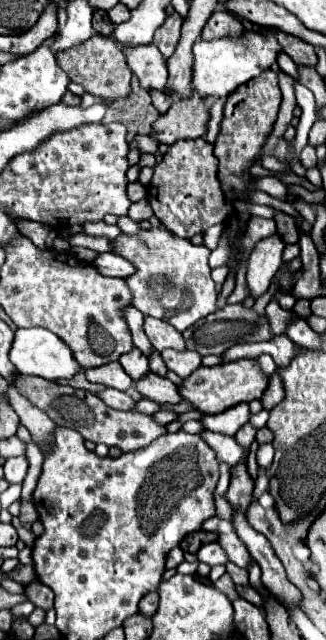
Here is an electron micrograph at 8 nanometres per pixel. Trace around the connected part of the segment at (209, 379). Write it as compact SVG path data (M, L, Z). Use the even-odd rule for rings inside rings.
M235 360L211 368L197 368L191 376L183 378L183 382L177 386L181 398L189 402L195 410L203 414L219 414L227 408L239 404L239 402L251 402L253 398L261 398L263 390L267 388L267 376L261 372L255 360Z

